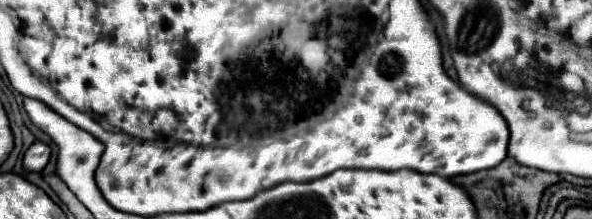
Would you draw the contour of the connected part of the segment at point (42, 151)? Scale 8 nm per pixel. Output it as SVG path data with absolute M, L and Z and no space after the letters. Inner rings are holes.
M37 140L25 152L25 156L23 156L23 168L27 172L41 172L47 166L49 156L51 156L51 148L47 144L43 144L43 142Z

